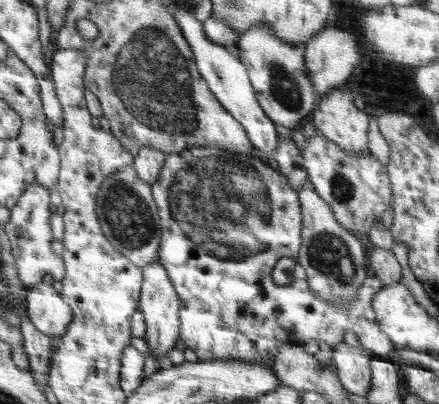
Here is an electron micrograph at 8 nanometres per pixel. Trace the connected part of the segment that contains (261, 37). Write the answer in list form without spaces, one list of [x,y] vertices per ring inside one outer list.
[[[257,24],[240,36],[235,54],[246,67],[252,88],[259,105],[274,124],[293,130],[310,119],[314,109],[316,91],[304,68],[304,43],[288,43],[274,35],[269,26]]]

